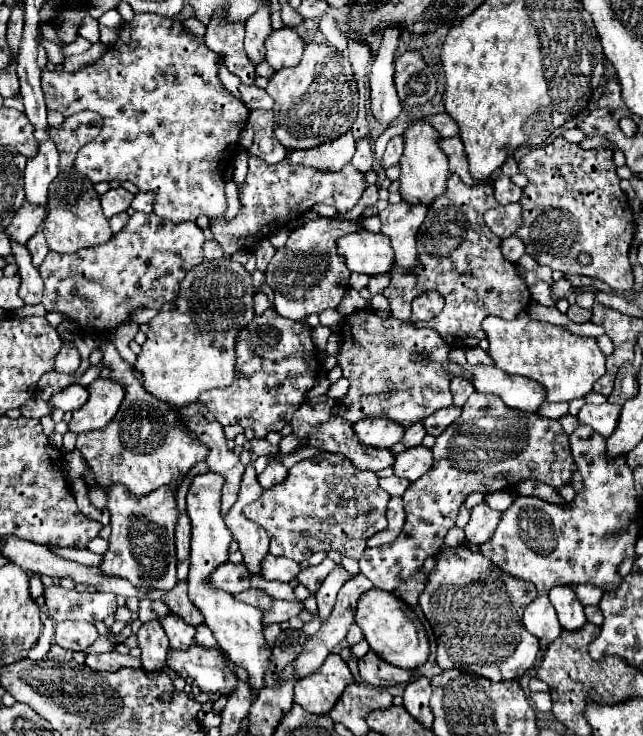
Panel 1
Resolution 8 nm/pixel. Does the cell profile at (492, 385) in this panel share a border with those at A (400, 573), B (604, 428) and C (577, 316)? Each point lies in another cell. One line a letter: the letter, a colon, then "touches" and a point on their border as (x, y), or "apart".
A: touches (505, 403)
B: apart
C: apart

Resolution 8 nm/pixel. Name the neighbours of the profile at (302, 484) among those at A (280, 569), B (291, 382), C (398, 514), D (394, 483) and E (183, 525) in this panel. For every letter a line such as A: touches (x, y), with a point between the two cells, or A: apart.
A: touches (284, 556)
B: apart
C: touches (386, 523)
D: touches (382, 488)
E: apart

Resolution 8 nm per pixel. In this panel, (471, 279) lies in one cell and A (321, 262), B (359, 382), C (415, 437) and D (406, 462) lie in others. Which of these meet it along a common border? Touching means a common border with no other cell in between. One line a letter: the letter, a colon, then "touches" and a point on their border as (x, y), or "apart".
A: apart
B: touches (441, 337)
C: apart
D: apart

